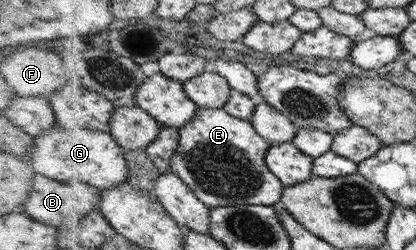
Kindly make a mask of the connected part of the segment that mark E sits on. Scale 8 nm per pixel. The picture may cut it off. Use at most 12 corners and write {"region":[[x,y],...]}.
{"region":[[201,107],[172,171],[207,205],[277,206],[273,143]]}

